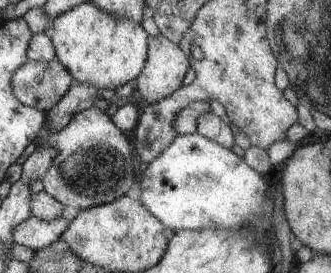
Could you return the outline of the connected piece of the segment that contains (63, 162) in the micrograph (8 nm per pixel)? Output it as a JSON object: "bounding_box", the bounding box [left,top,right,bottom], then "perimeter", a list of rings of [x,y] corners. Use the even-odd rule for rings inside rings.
{"bounding_box":[35,105,138,209],"perimeter":[[[94,105],[77,112],[58,132],[46,127],[38,133],[35,146],[58,149],[49,171],[42,177],[44,191],[64,206],[87,209],[119,199],[133,183],[138,181],[137,161],[133,158],[133,145],[111,118]]]}

